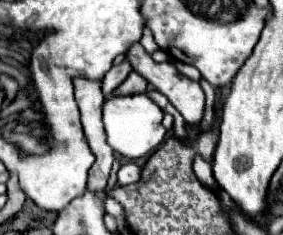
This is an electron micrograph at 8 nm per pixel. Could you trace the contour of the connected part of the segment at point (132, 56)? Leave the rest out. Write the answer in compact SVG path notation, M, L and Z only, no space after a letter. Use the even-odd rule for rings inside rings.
M136 42L126 52L132 70L144 76L172 106L184 116L186 124L198 124L204 116L204 92L196 80L180 74L170 62L154 62L150 54Z

